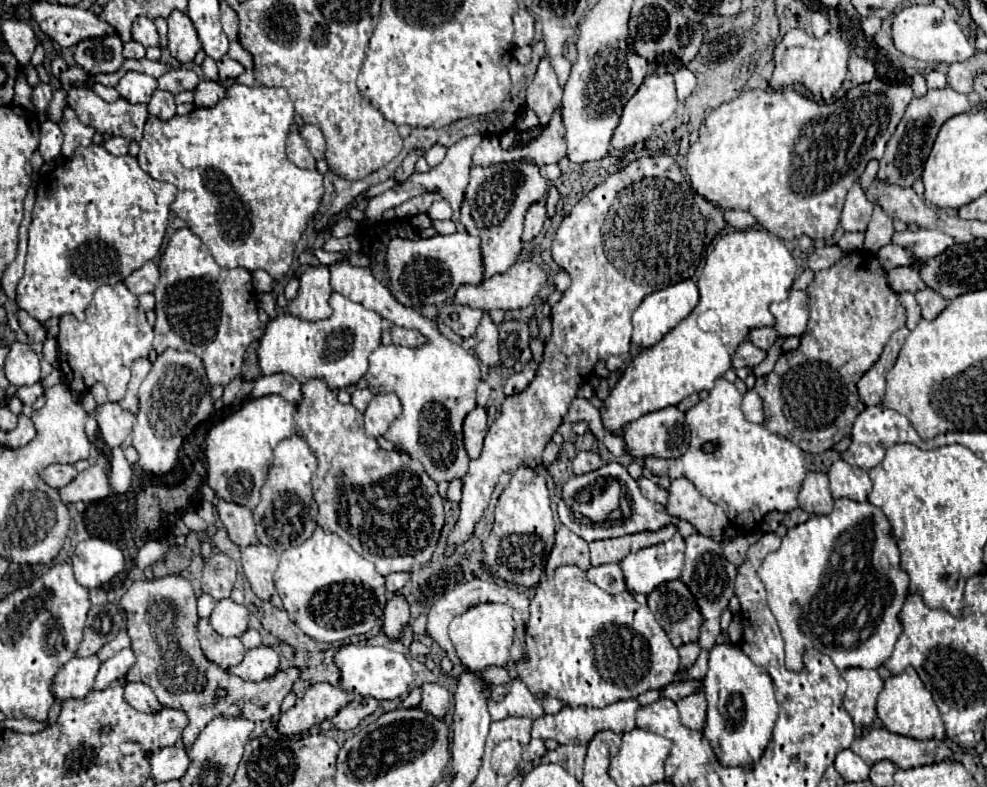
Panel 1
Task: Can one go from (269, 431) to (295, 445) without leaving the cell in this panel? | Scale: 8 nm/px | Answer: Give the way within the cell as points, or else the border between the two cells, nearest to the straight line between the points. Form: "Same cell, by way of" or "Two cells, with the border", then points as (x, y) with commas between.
Two cells, with the border (253, 511), (260, 503), (261, 489), (266, 483), (269, 469), (273, 464), (276, 446), (282, 440), (290, 438), (295, 433)

